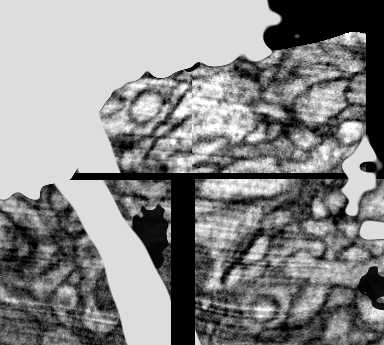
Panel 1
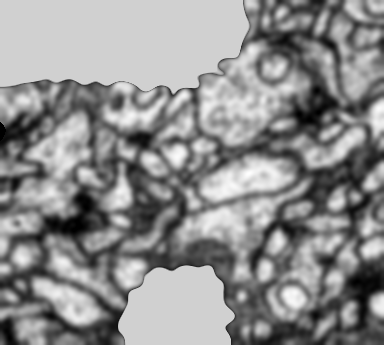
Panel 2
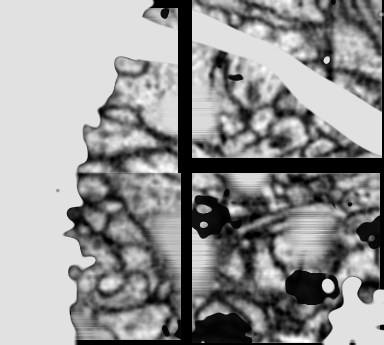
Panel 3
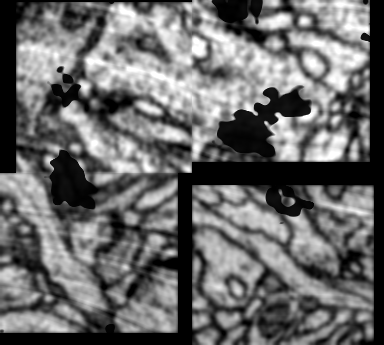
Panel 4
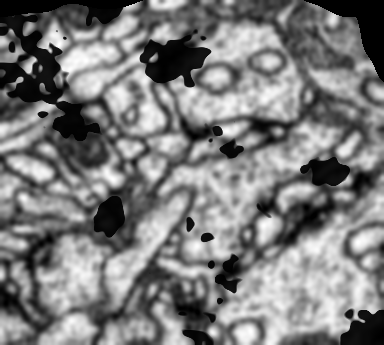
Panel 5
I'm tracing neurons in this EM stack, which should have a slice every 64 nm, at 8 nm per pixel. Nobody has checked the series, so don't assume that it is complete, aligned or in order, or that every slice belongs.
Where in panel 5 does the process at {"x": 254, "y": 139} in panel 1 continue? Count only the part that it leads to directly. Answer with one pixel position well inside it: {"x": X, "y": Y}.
{"x": 231, "y": 131}

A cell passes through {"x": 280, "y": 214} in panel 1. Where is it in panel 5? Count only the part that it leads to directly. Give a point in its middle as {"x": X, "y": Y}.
{"x": 302, "y": 191}

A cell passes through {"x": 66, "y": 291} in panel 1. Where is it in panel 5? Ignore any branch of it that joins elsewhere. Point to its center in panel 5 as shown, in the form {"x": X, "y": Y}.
{"x": 68, "y": 266}

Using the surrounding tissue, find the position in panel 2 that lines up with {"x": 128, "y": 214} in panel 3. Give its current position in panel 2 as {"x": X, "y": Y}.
{"x": 273, "y": 232}

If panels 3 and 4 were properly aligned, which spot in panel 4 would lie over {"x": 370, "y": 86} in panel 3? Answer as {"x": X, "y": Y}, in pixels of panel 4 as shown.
{"x": 330, "y": 297}

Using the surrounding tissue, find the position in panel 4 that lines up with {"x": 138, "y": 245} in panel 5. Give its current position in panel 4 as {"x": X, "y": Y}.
{"x": 38, "y": 215}

